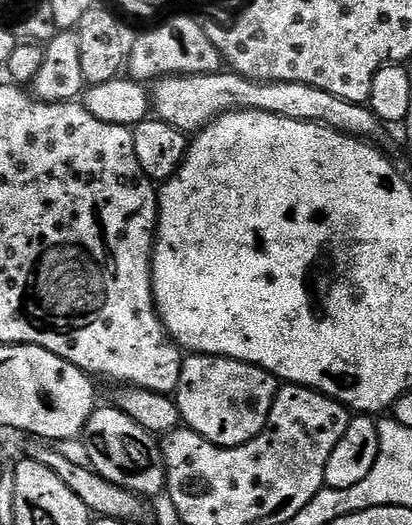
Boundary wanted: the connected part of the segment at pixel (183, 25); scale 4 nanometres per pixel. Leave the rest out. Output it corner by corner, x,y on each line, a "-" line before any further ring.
174,16
143,36
135,35
130,45
129,75
135,80
157,82
167,76
211,76
214,72
223,71
222,52
212,46
202,26
201,19

